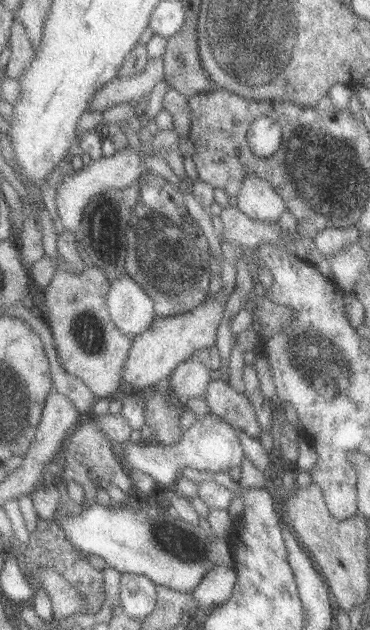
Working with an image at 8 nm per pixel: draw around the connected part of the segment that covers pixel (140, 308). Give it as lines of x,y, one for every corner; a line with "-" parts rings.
125,274
108,282
110,285
104,295
104,301
110,321
116,326
116,329
129,339
147,330
155,317
151,297

